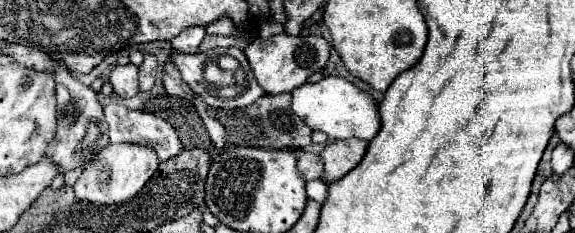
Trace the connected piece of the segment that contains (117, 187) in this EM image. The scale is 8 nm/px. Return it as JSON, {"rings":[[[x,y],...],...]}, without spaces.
{"rings":[[[110,144],[102,156],[98,156],[90,168],[84,168],[80,180],[74,184],[74,192],[78,200],[90,204],[104,204],[104,206],[118,206],[130,202],[152,178],[158,168],[158,158],[154,150],[138,144]]]}

